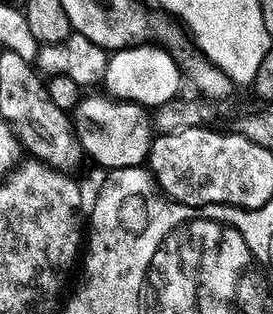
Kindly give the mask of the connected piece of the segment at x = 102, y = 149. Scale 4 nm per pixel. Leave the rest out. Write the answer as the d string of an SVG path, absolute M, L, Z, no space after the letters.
M95 93L84 94L69 115L73 139L78 150L80 147L93 162L100 163L103 169L116 171L146 164L153 129L144 108L137 103L116 99L106 93L91 94Z

